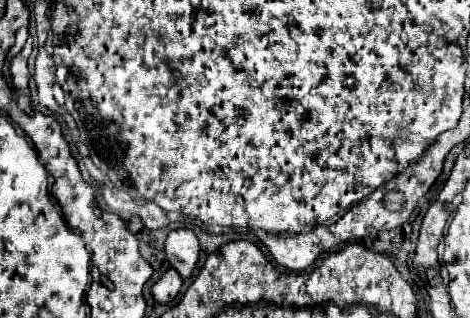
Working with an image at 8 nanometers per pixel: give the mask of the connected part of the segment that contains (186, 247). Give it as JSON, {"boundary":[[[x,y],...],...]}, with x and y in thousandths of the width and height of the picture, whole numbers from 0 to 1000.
{"boundary":[[[368,720],[351,758],[351,802],[364,840],[398,877],[423,821],[423,758],[406,720]]]}

